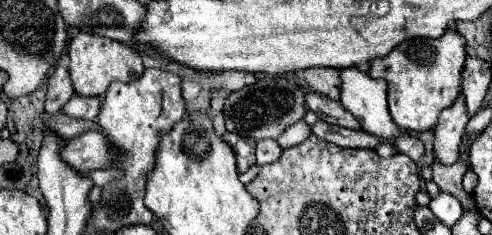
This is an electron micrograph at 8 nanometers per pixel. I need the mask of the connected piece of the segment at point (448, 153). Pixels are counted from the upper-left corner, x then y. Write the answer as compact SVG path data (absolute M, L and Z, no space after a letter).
M460 94L456 102L440 114L438 126L434 128L434 162L452 166L460 158L462 136L468 120L464 96Z

